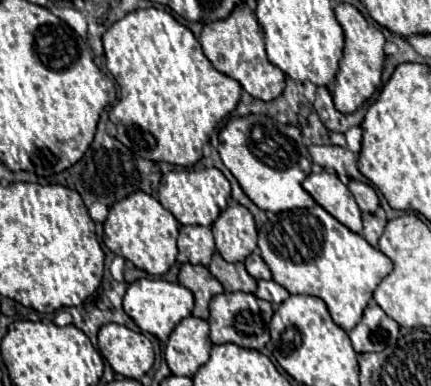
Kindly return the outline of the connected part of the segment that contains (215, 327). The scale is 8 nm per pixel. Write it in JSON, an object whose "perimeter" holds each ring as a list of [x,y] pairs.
{"perimeter":[[[223,292],[213,296],[209,304],[209,326],[211,326],[211,342],[213,344],[237,344],[247,350],[263,350],[269,342],[269,324],[263,318],[259,298],[255,294],[245,292]]]}

